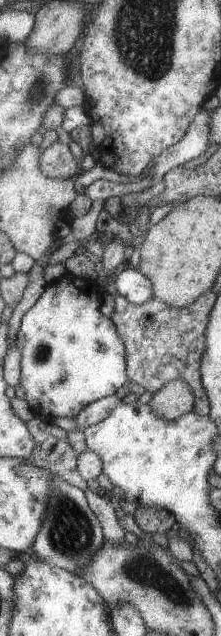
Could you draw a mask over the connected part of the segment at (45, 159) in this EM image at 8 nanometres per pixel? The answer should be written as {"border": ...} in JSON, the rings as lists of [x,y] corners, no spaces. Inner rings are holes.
{"border":[[[57,140],[42,156],[42,169],[53,178],[67,180],[81,172],[81,159],[74,157],[70,144]]]}

